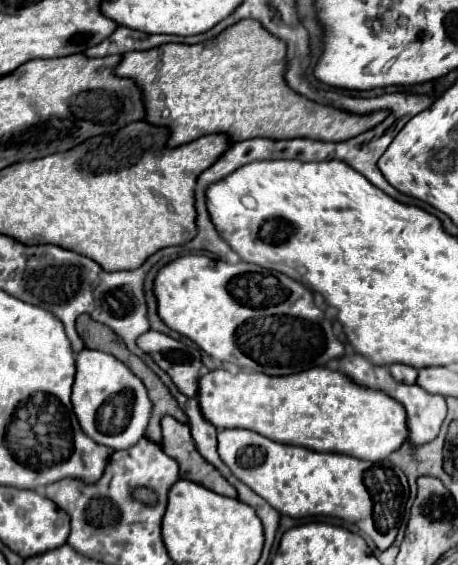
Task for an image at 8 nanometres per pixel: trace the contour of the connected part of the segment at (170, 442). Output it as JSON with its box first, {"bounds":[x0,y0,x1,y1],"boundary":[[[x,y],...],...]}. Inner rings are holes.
{"bounds":[163,417,237,497],"boundary":[[[163,417],[163,451],[179,463],[181,477],[195,481],[219,495],[237,497],[237,489],[207,461],[203,461],[201,453],[195,449],[189,425],[175,421],[173,417]]]}

